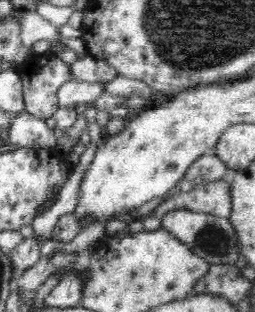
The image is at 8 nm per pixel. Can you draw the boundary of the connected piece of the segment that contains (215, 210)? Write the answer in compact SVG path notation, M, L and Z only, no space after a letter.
M224 180L210 182L166 200L157 206L153 215L162 218L167 212L186 208L192 212L204 212L216 218L228 219L232 210L230 188L231 185Z

